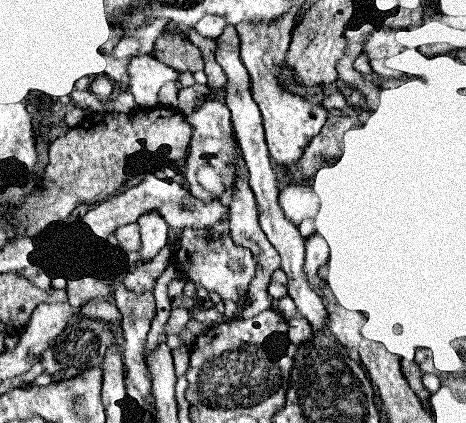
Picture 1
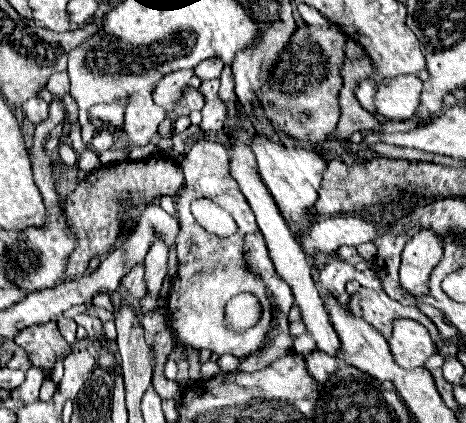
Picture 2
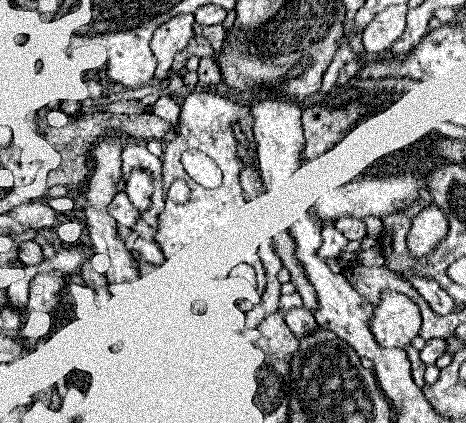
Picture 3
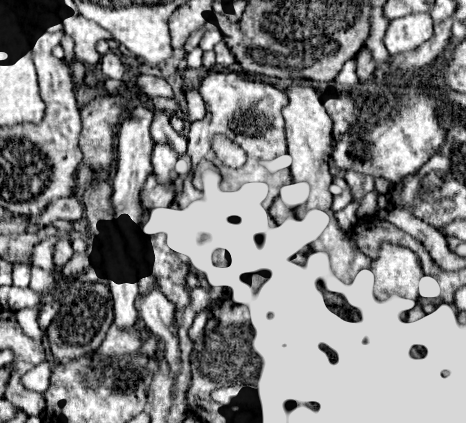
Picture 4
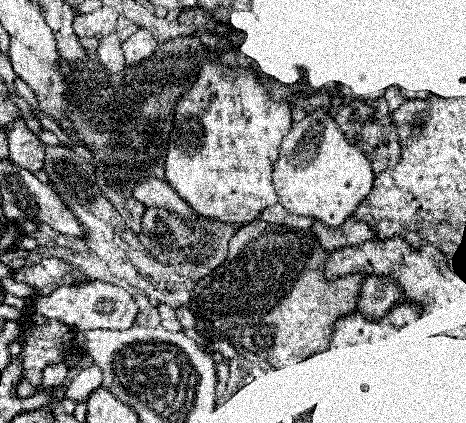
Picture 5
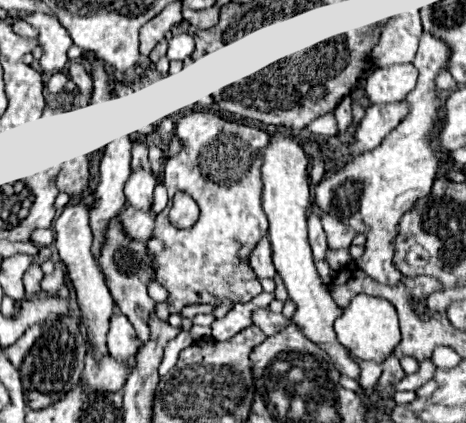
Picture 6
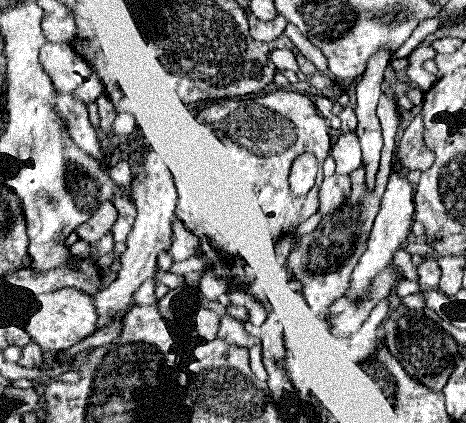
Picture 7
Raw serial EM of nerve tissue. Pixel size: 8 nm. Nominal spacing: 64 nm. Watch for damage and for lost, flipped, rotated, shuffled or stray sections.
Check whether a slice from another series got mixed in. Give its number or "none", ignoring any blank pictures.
5

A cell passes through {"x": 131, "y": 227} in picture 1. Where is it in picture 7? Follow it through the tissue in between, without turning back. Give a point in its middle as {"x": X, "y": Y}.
{"x": 335, "y": 192}

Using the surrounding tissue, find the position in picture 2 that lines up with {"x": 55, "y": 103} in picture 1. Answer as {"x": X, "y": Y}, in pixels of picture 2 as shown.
{"x": 62, "y": 162}

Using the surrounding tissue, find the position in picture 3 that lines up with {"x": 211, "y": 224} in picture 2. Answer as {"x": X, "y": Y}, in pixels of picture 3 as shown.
{"x": 199, "y": 174}

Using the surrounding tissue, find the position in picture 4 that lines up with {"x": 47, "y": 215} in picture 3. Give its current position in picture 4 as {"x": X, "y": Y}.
{"x": 79, "y": 208}

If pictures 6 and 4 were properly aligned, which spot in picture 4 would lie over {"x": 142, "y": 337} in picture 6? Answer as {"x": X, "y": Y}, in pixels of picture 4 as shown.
{"x": 171, "y": 300}

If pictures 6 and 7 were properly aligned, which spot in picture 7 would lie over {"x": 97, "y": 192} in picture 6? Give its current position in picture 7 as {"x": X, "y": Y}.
{"x": 382, "y": 169}

